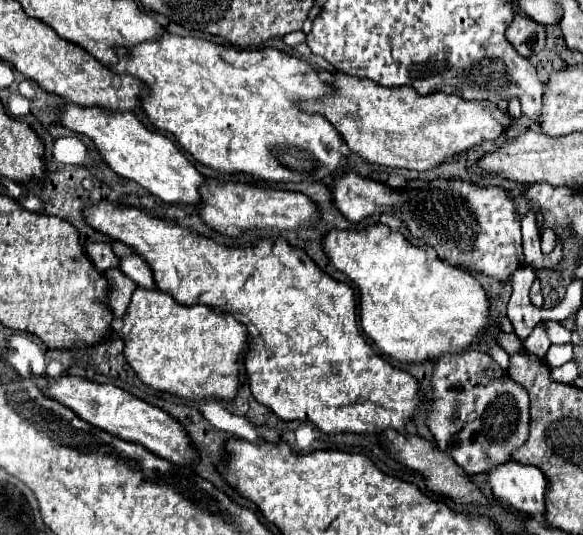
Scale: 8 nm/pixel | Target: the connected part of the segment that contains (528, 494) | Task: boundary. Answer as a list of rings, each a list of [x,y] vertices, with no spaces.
[[[507,461],[505,465],[489,469],[485,475],[495,499],[531,517],[545,513],[547,479],[537,467]]]

